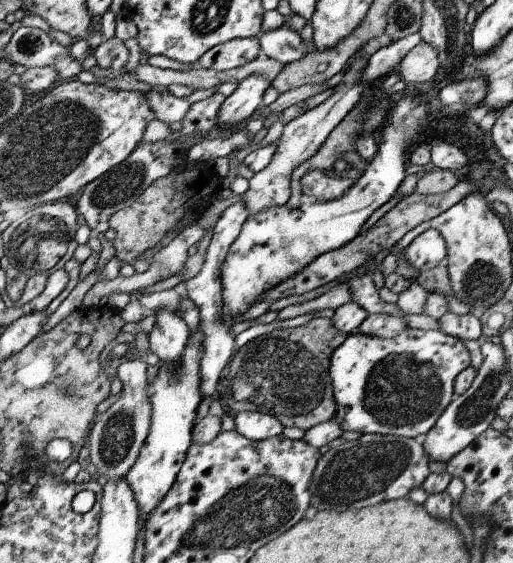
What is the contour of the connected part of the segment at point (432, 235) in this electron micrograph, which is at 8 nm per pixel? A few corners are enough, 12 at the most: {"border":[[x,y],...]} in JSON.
{"border":[[437,228],[423,230],[404,259],[420,271],[446,261],[446,241]]}

